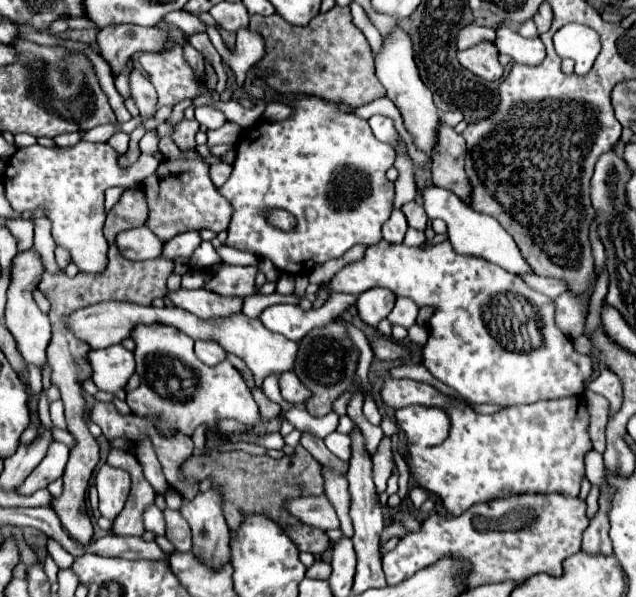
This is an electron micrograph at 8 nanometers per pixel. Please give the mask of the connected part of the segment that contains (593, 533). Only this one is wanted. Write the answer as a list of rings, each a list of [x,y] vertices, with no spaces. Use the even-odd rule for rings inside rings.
[[[606,495],[600,497],[598,501],[600,509],[598,509],[598,515],[590,521],[588,529],[584,531],[584,541],[582,541],[582,549],[588,551],[588,553],[604,553],[604,555],[610,555],[612,553],[612,541],[608,537],[608,507],[610,507],[610,501]]]

